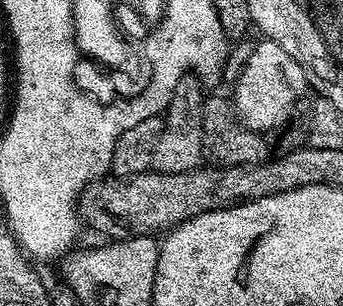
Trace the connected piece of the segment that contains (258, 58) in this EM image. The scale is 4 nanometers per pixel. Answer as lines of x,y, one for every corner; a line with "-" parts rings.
260,38
259,44
247,55
247,64
235,83
233,94
233,115
250,131
267,133
270,127
279,127
287,119
291,106
308,90
305,73
301,73
301,65
281,49
273,41

